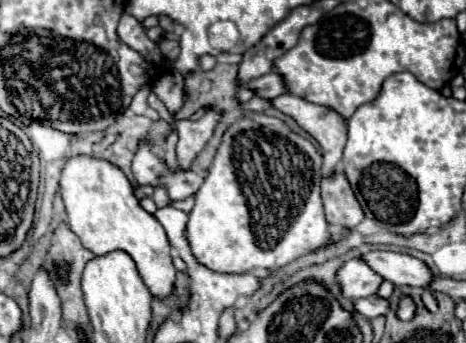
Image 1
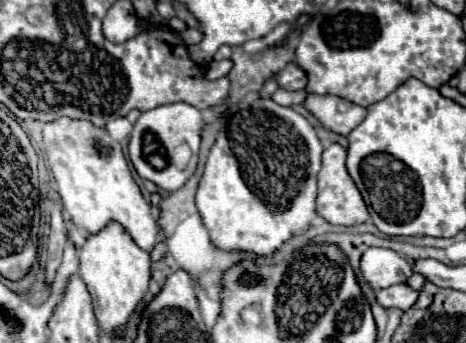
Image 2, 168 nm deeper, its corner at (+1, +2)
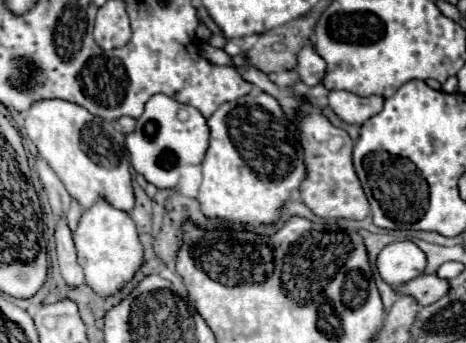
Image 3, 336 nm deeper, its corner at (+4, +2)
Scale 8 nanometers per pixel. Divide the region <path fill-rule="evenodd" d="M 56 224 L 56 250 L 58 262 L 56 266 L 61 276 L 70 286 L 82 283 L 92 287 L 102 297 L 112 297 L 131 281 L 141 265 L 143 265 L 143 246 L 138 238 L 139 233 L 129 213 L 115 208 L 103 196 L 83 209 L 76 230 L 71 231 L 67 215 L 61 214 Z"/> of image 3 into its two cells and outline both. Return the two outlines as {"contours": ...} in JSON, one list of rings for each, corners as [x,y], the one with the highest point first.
{"contours":[[[[103,196],[83,209],[78,227],[73,231],[77,259],[82,267],[85,283],[102,297],[112,297],[131,281],[143,265],[143,246],[129,213],[115,208]]],[[[61,214],[53,223],[56,224],[56,250],[58,250],[58,262],[55,264],[67,284],[73,287],[81,285],[85,283],[85,276],[78,263],[73,231],[69,227],[67,215]]]]}

